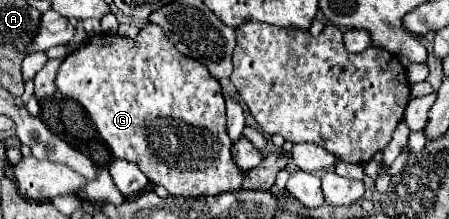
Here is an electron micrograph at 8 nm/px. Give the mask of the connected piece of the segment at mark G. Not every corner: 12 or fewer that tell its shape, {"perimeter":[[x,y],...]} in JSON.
{"perimeter":[[160,26],[54,84],[172,196],[242,188],[220,82]]}

